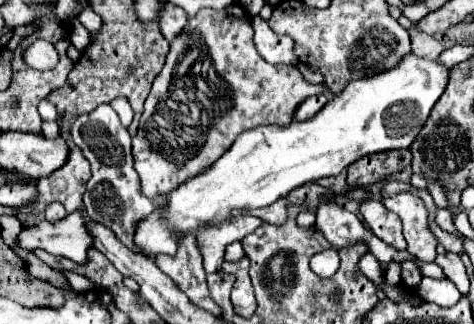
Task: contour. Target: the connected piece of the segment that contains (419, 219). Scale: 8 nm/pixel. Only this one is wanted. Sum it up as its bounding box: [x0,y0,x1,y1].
[383,193,437,261]

